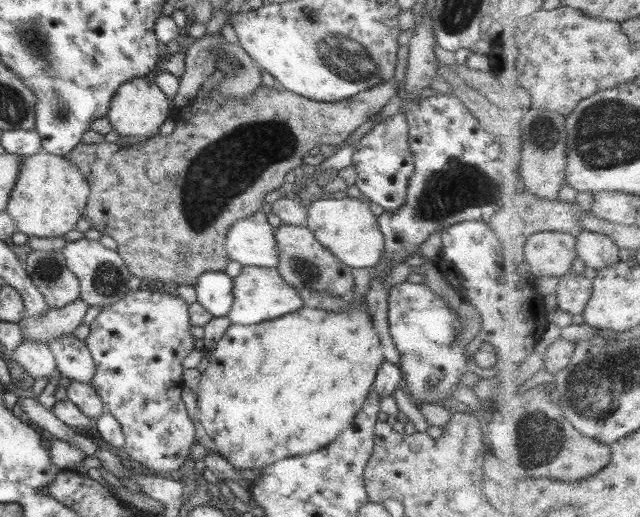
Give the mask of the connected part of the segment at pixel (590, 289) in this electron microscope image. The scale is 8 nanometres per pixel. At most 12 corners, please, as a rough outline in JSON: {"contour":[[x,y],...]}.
{"contour":[[570,270],[560,278],[560,311],[583,315],[594,280]]}

